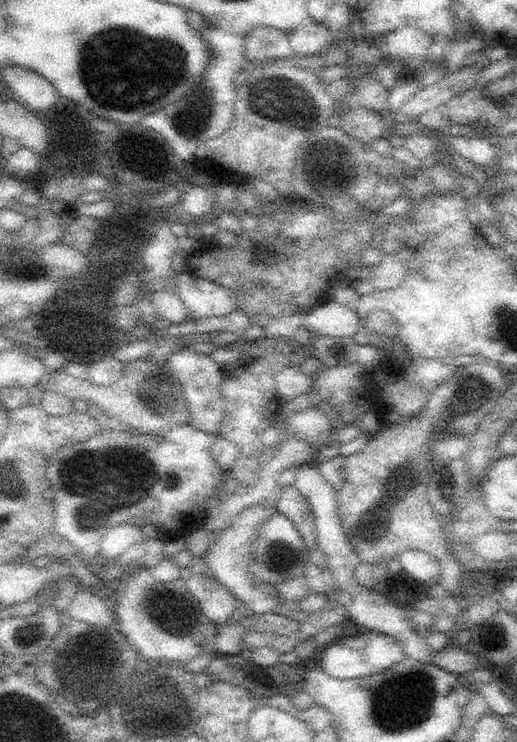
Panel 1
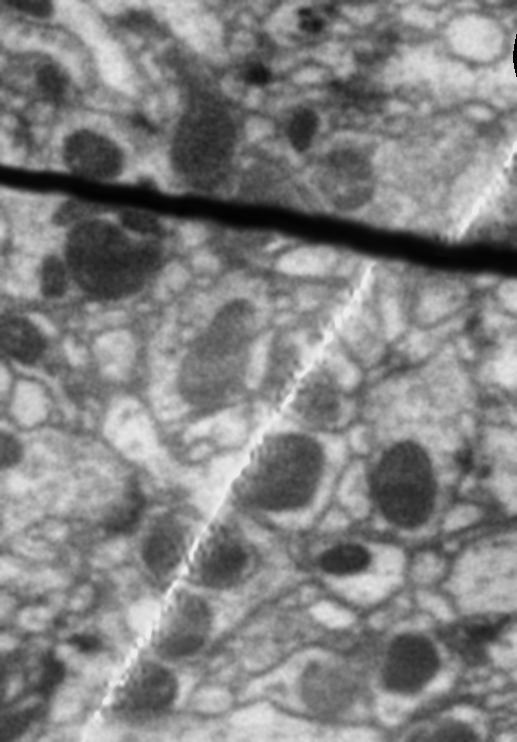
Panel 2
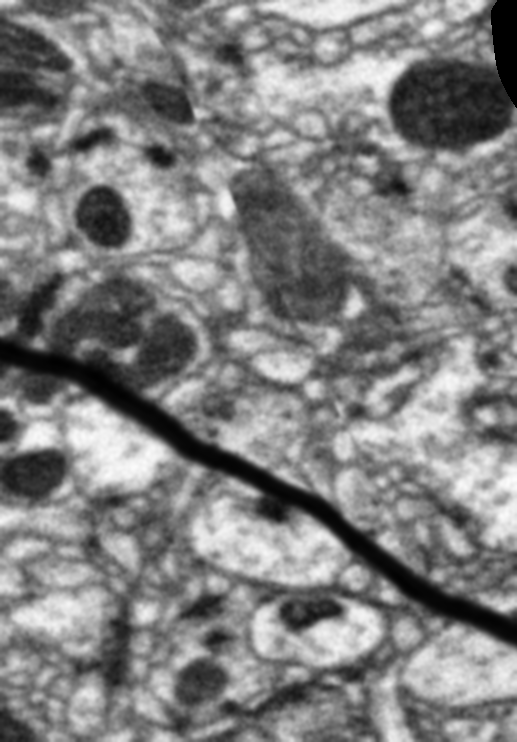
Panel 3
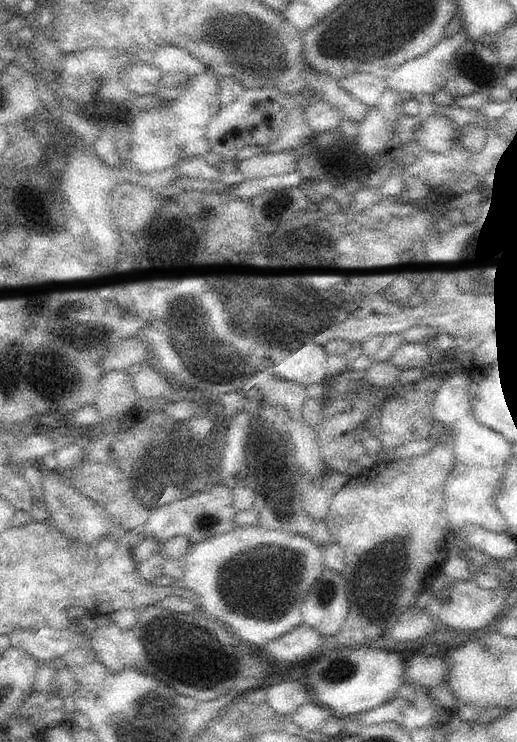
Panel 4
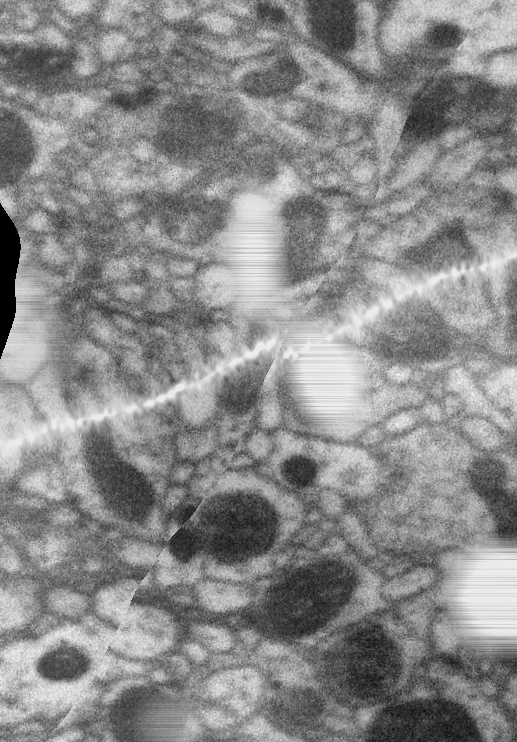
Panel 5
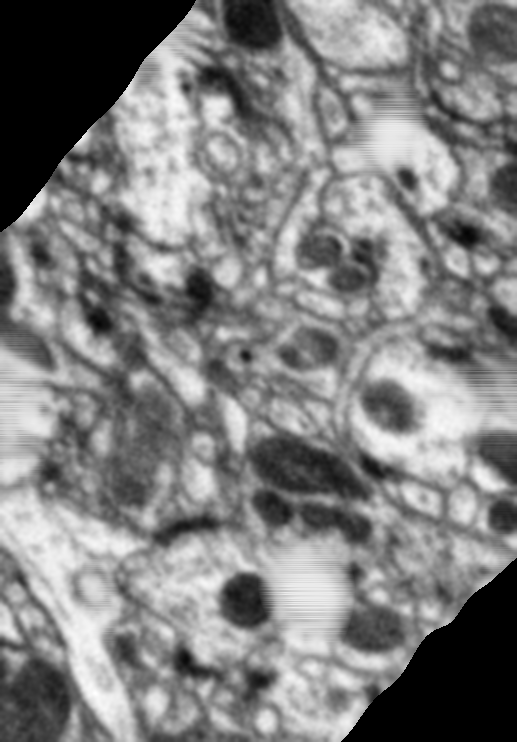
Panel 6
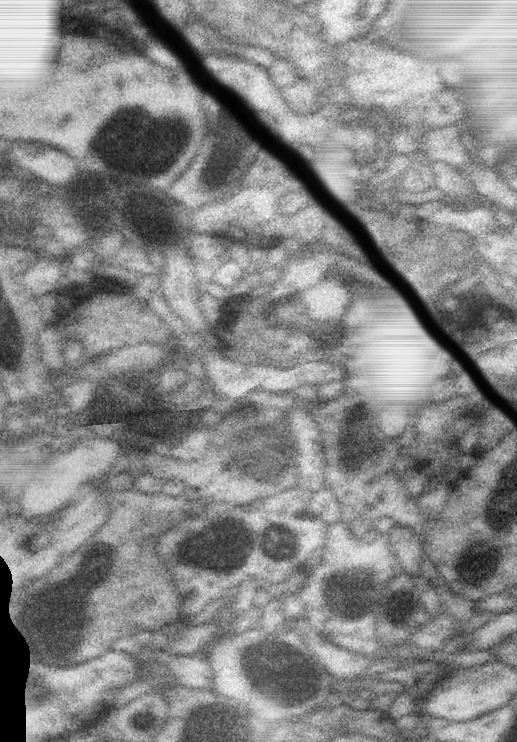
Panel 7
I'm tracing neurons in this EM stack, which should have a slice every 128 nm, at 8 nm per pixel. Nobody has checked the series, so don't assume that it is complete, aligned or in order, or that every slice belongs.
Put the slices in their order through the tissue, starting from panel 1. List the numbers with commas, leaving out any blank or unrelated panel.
1, 7, 5, 4, 2, 3, 6

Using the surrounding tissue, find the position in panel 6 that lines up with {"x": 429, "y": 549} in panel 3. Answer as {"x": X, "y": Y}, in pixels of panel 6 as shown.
{"x": 235, "y": 121}

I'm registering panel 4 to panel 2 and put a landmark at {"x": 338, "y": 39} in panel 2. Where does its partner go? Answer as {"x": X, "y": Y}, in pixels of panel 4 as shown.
{"x": 298, "y": 134}

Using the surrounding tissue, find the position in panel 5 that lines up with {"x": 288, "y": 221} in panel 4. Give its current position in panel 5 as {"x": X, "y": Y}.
{"x": 206, "y": 95}

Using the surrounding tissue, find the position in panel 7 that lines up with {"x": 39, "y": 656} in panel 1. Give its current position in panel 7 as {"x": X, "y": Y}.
{"x": 160, "y": 739}

